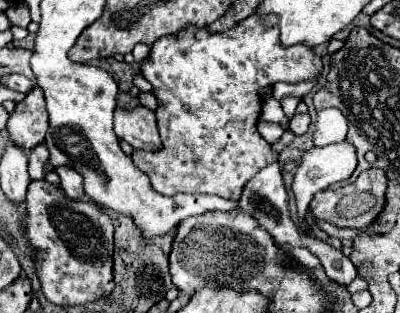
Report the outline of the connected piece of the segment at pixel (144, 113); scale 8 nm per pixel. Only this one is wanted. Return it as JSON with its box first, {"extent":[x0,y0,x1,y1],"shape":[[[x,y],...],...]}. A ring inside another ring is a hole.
{"extent":[115,106,161,150],"shape":[[[135,106],[133,110],[115,110],[115,134],[129,142],[135,150],[161,148],[155,112],[145,106]]]}

